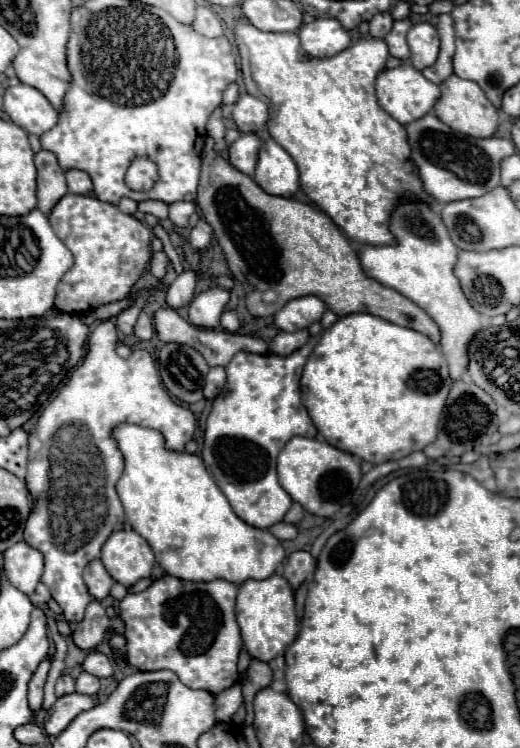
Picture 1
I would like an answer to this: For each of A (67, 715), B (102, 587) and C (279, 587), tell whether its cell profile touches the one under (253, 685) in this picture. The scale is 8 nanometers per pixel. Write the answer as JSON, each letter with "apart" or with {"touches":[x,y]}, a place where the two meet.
{"A":"apart","B":"apart","C":{"touches":[260,660]}}

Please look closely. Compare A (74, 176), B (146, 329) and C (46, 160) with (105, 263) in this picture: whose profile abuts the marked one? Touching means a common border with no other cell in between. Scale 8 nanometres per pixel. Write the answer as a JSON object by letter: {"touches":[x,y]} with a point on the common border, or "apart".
{"A":{"touches":[79,193]},"B":"apart","C":{"touches":[56,203]}}

